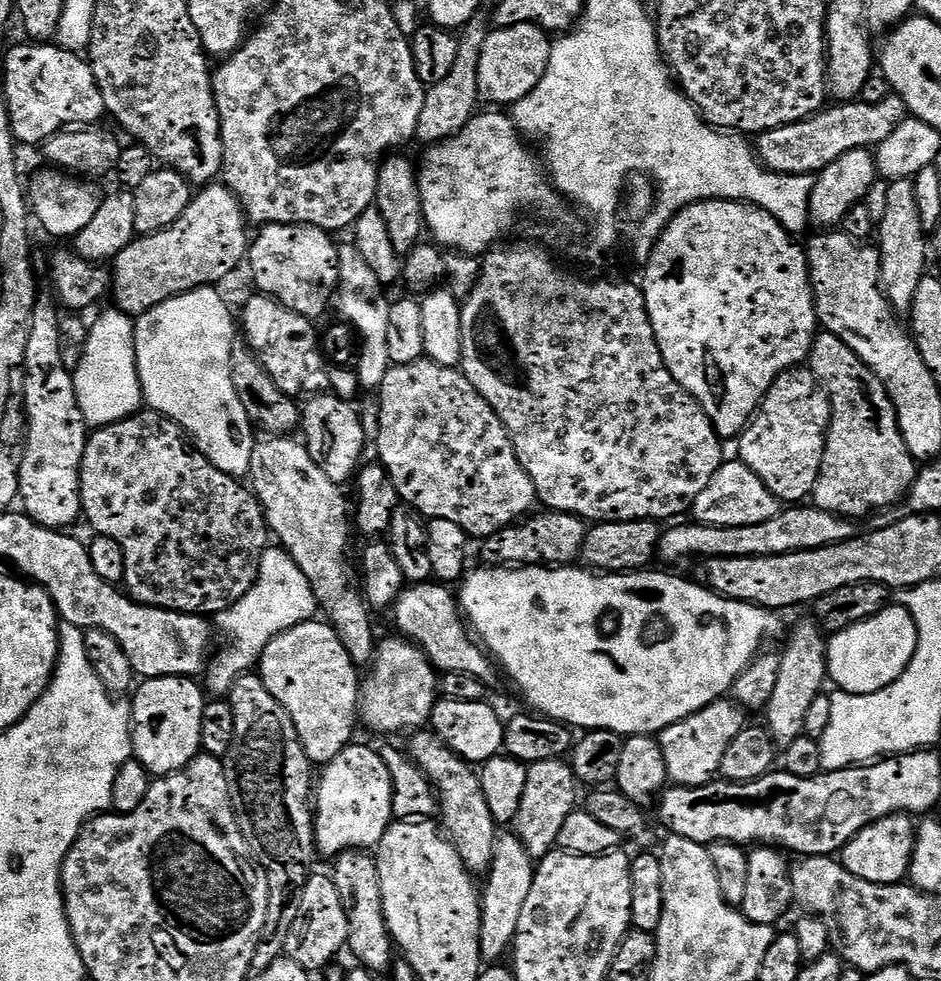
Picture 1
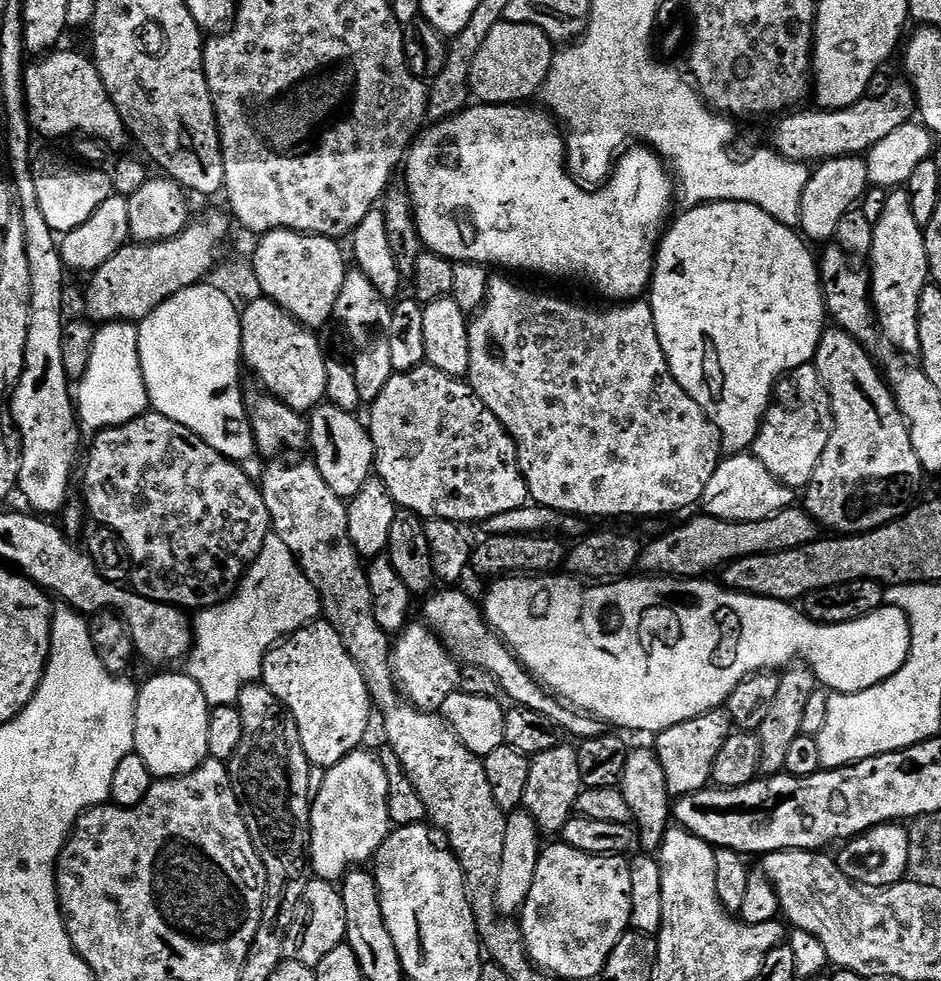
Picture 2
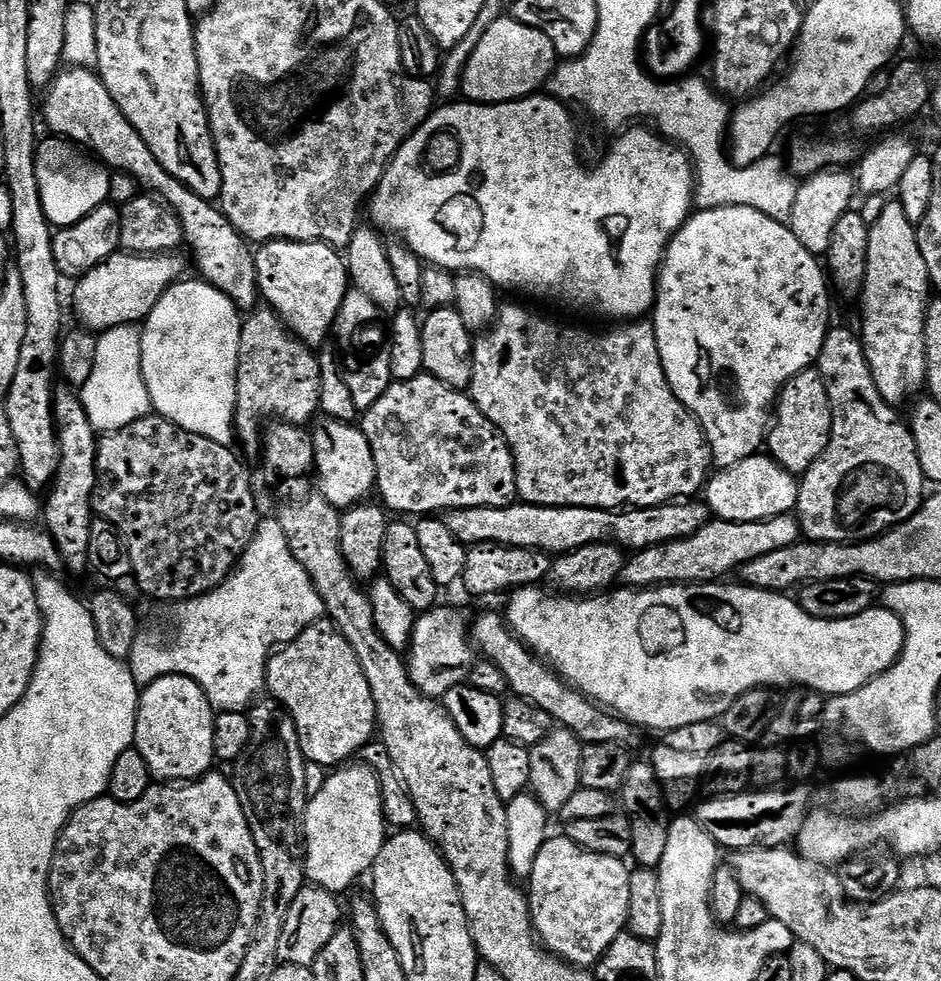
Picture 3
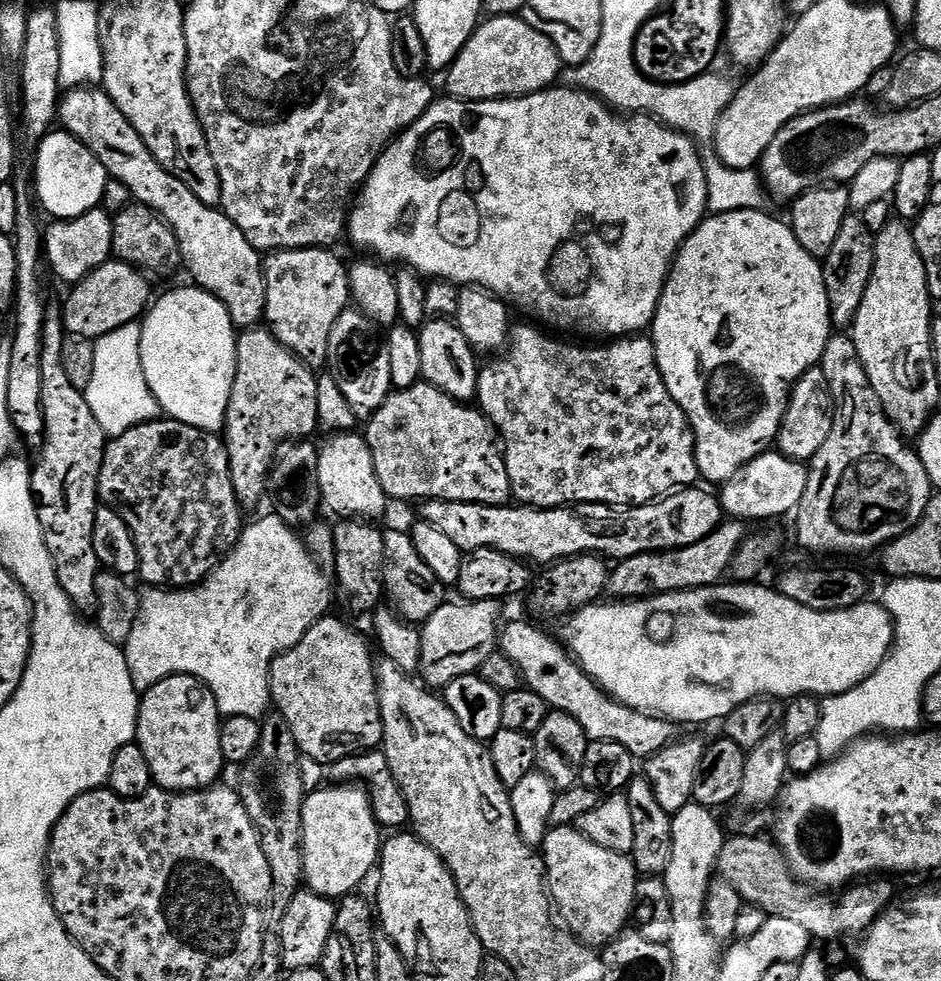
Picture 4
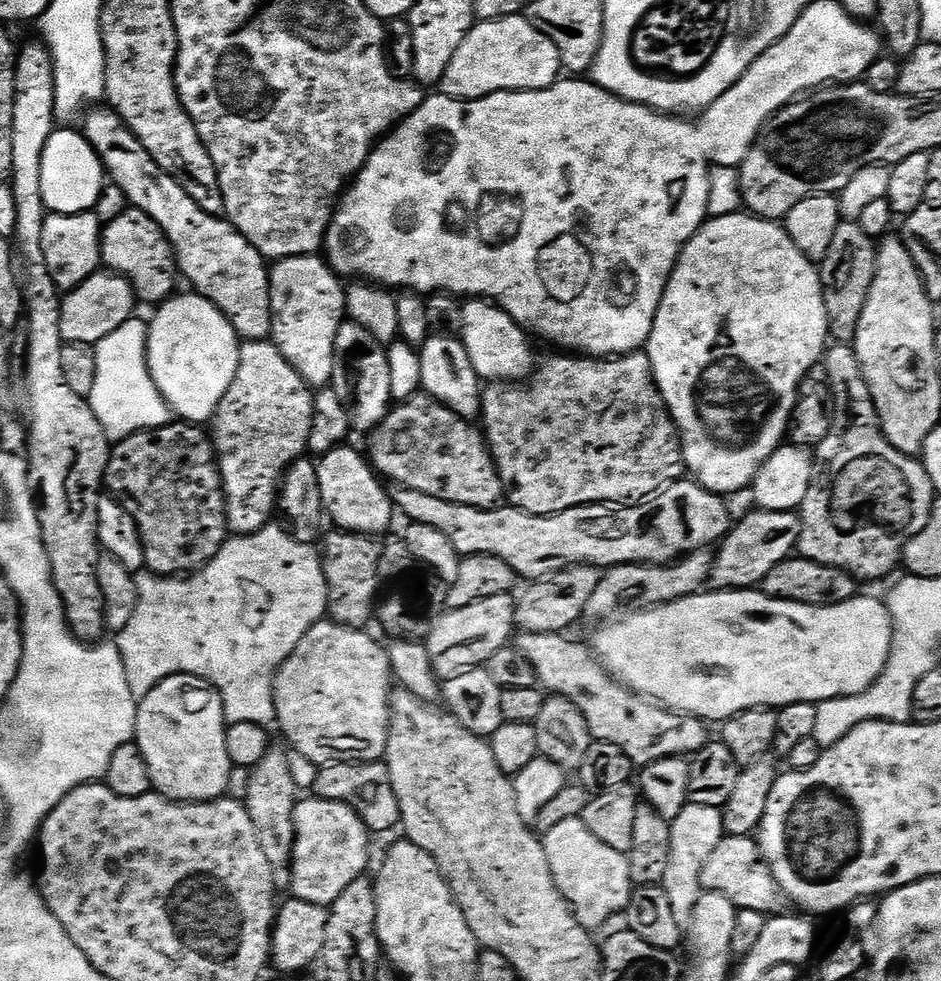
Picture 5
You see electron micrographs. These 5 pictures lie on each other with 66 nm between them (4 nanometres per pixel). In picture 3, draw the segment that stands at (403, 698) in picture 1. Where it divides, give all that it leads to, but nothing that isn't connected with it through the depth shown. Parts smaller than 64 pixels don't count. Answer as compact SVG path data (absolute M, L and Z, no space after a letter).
M436 608L433 612L421 611L417 615L416 625L412 631L412 642L406 649L406 663L408 677L423 696L443 698L447 692L454 690L454 686L465 683L477 659L478 652L470 635L470 624L469 621L464 621L462 613L455 612L452 608Z

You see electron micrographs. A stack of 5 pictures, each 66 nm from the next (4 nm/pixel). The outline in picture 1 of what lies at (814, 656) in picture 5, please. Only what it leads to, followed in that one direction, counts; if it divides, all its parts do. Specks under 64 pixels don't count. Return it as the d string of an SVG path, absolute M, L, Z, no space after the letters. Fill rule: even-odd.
M480 566L477 572L469 571L458 588L460 607L481 644L487 648L492 659L500 665L501 673L516 683L518 691L524 695L527 707L533 713L559 720L576 730L601 728L617 732L619 736L651 736L659 734L666 726L710 706L714 701L727 697L732 684L742 674L744 667L756 659L761 651L760 643L767 636L780 632L780 620L775 611L759 608L757 604L747 604L737 600L727 600L717 592L711 592L695 579L683 580L668 572L610 572L601 574L584 566L567 568L522 568L519 566ZM889 606L884 608L874 618L866 618L846 630L835 633L828 640L828 675L831 683L836 683L835 687L841 692L850 694L874 694L890 682L894 682L906 670L910 658L914 658L916 649L916 627L914 618L906 609L899 606Z

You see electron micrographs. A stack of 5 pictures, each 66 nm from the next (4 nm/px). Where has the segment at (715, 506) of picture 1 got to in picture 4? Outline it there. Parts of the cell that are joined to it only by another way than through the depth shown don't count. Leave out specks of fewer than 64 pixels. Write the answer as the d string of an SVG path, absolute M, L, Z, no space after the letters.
M769 450L762 453L758 458L754 458L744 471L734 480L729 480L727 484L719 489L718 499L721 508L729 517L739 518L741 521L748 520L772 520L775 516L784 516L795 513L796 507L802 502L802 494L806 494L806 482L808 481L808 468L799 460L791 460L789 456L784 456L779 450Z

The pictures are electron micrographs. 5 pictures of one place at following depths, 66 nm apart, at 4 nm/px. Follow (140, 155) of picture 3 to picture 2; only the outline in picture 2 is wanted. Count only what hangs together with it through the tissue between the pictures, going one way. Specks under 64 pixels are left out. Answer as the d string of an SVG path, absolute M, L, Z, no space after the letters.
M60 51L45 55L41 64L29 63L25 67L24 93L33 129L44 136L75 137L75 132L80 131L81 137L99 140L109 149L127 149L124 147L130 144L130 137L95 63L87 55Z

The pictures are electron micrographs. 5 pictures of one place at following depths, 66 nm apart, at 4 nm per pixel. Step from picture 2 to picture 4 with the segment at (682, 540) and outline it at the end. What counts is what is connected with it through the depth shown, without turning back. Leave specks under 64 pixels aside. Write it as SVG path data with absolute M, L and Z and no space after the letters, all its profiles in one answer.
M732 518L721 523L720 527L706 538L685 548L671 548L665 552L639 552L633 556L627 556L625 560L619 561L615 565L616 568L613 567L609 571L607 595L623 601L647 600L650 596L661 596L667 592L685 592L691 588L711 588L713 584L721 583L725 579L726 573L731 569L732 560L746 535L746 529L743 527L745 528L745 525L739 519Z

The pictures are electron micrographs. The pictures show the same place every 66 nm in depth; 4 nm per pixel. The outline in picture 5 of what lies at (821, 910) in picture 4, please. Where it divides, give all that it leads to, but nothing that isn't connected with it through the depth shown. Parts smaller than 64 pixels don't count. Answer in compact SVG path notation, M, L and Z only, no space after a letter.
M725 834L714 846L706 862L700 865L700 887L705 892L726 894L737 910L758 910L765 914L780 914L785 911L786 897L778 886L771 868L760 854L759 843L752 836Z

